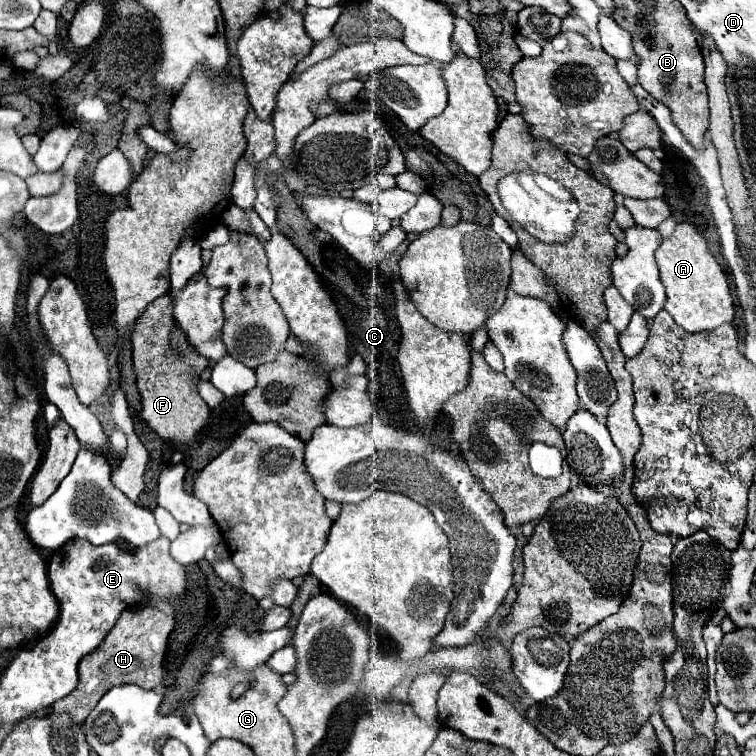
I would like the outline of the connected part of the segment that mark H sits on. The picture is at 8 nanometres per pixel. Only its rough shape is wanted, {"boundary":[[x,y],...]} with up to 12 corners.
{"boundary":[[122,612],[50,712],[82,724],[118,684],[154,690],[174,616]]}

